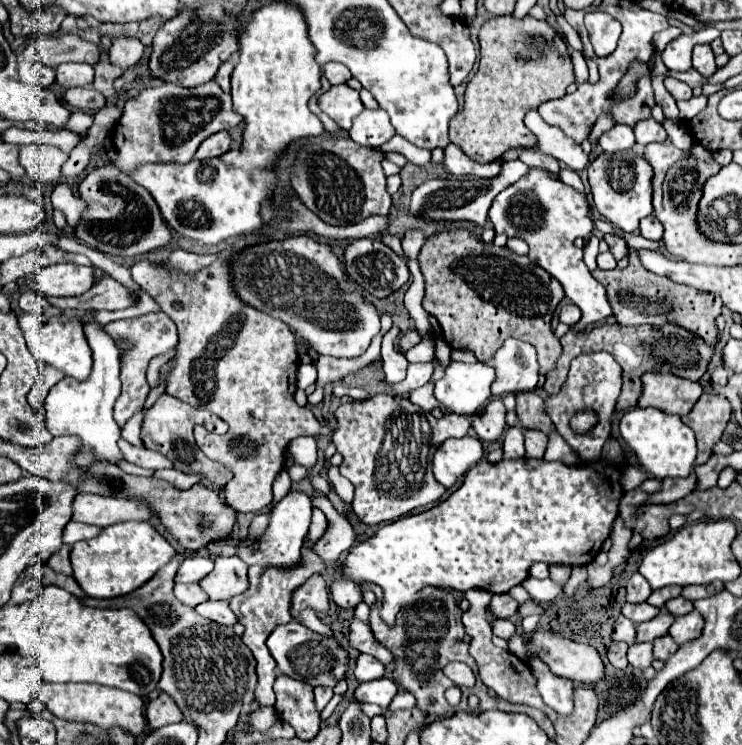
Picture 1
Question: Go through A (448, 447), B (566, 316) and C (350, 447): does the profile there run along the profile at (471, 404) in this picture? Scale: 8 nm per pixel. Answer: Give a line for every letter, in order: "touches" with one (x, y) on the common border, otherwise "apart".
A: apart
B: apart
C: touches (460, 414)

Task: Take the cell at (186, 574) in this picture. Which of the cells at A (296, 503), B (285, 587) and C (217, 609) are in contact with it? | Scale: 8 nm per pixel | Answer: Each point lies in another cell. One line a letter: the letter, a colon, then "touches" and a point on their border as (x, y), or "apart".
A: touches (209, 557)
B: apart
C: apart

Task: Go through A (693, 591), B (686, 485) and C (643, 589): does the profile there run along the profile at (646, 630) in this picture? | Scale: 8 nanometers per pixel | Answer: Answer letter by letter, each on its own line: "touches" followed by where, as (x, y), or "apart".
A: apart
B: apart
C: apart

